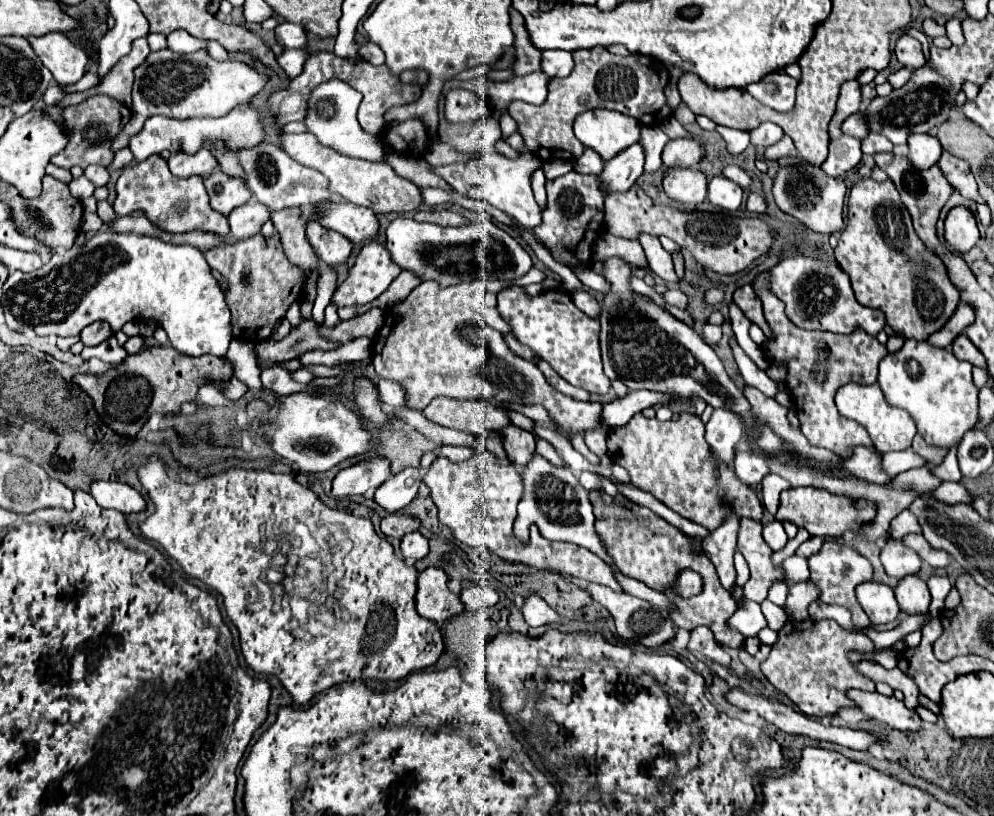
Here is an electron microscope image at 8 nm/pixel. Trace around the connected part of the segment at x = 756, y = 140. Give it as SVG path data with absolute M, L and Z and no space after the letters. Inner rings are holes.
M764 122L764 124L760 124L758 128L750 130L750 142L752 142L756 148L768 148L770 144L776 144L782 136L784 136L782 128L776 126L774 122Z

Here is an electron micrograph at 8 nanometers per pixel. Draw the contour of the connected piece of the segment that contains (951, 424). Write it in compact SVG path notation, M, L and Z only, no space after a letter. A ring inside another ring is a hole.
M906 340L902 350L888 354L880 362L878 384L888 398L888 404L912 414L918 434L922 434L930 446L956 446L964 432L978 420L978 388L972 382L972 364L958 360L946 348Z

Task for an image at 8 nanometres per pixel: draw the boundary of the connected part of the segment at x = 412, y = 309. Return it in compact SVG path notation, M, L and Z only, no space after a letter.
M434 280L422 282L418 288L410 292L406 300L394 306L394 312L386 314L386 324L374 338L372 366L376 368L376 374L380 378L400 382L408 390L408 406L414 410L424 410L426 404L438 396L448 396L456 400L484 398L490 402L506 400L506 402L518 402L518 404L542 404L550 412L554 424L558 426L558 432L562 432L566 438L578 432L592 430L592 428L608 430L606 426L600 424L602 404L580 402L554 390L532 360L524 360L516 356L504 342L504 336L482 322L480 306L486 292L488 290L482 280L472 280L468 284L456 284L448 288L442 288Z

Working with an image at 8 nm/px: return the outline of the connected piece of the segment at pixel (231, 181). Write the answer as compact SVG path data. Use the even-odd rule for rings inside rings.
M214 172L204 178L204 186L208 190L212 208L224 216L228 216L234 208L246 204L252 196L242 178L232 178L224 172Z

